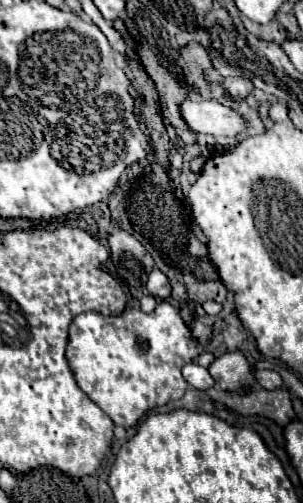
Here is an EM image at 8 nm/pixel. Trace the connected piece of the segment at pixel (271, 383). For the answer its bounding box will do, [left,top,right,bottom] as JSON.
[255,370,287,390]

